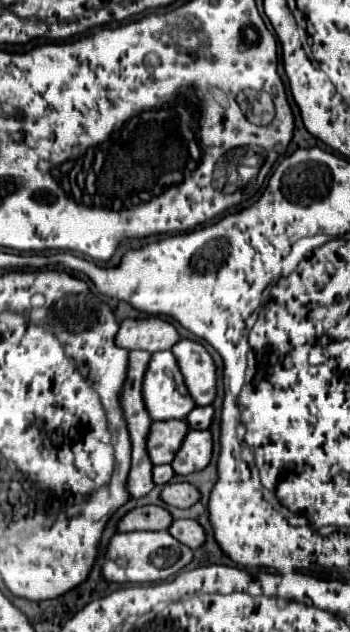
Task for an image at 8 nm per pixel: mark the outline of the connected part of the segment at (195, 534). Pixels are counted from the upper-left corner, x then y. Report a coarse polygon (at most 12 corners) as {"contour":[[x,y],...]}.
{"contour":[[174,519],[168,533],[190,549],[204,543],[204,529]]}

